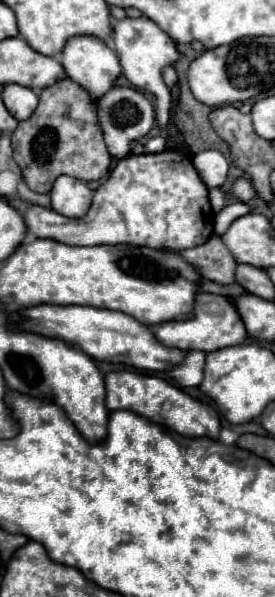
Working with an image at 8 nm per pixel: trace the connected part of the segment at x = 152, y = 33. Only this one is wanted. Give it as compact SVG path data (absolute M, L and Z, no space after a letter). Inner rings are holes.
M125 17L121 21L117 21L113 25L113 33L111 33L111 41L115 43L115 51L119 55L119 63L123 69L123 75L139 89L151 91L157 97L157 125L159 129L163 129L169 121L169 107L171 107L171 97L169 97L169 87L163 83L161 77L161 69L167 65L173 65L179 59L179 51L173 43L173 39L151 19L147 17Z

